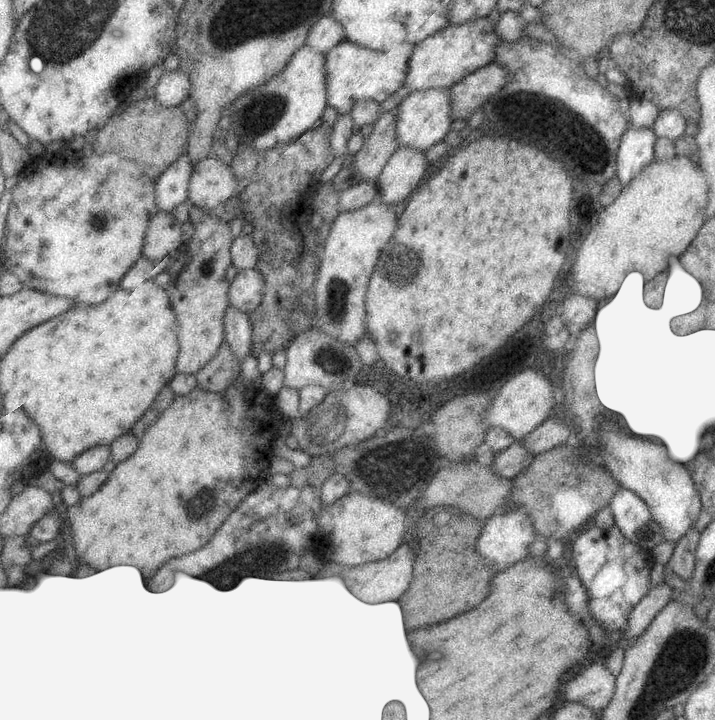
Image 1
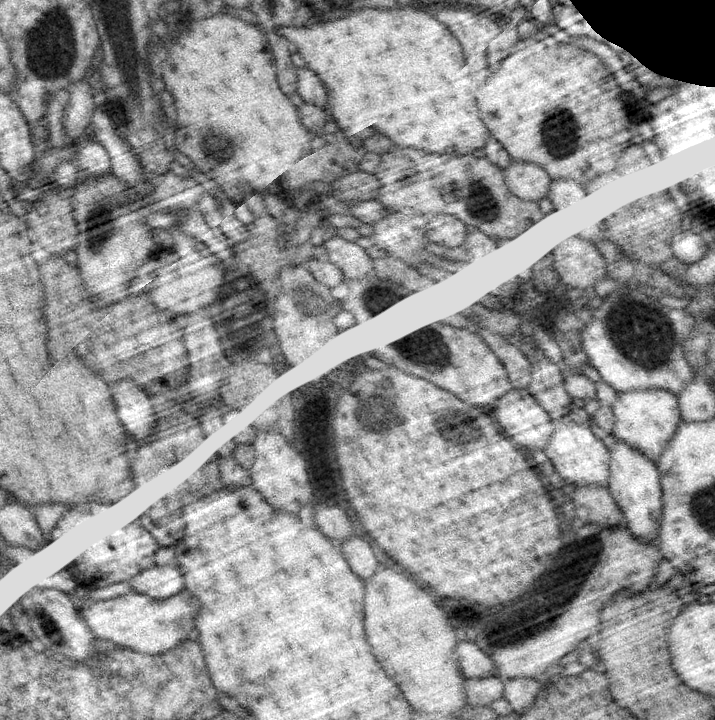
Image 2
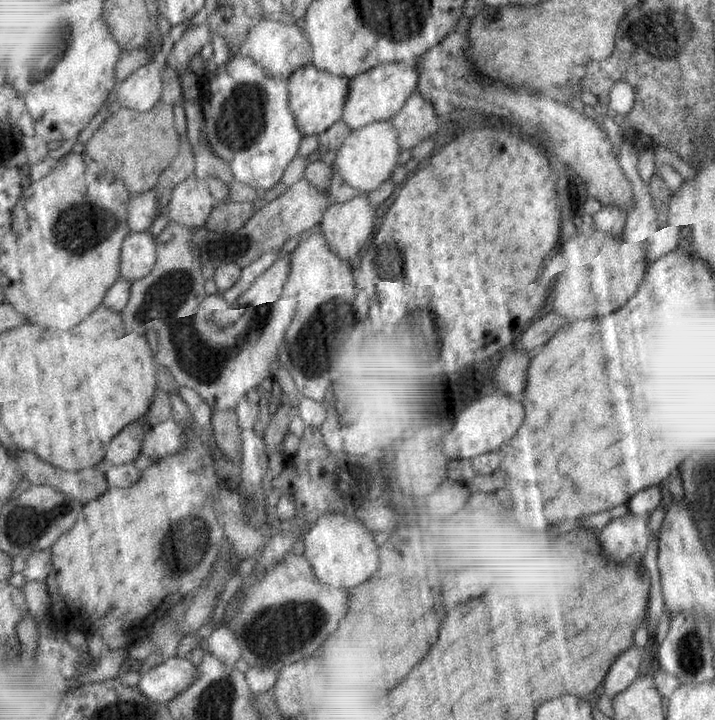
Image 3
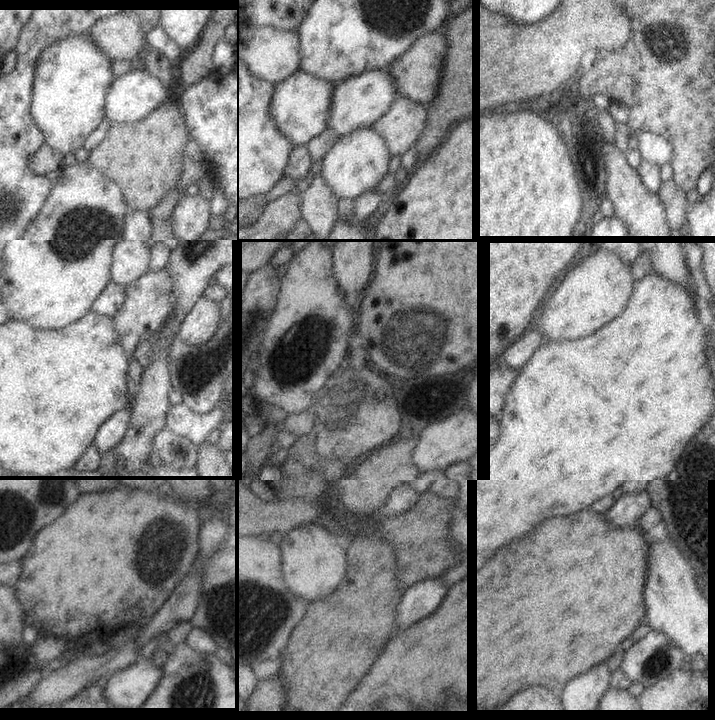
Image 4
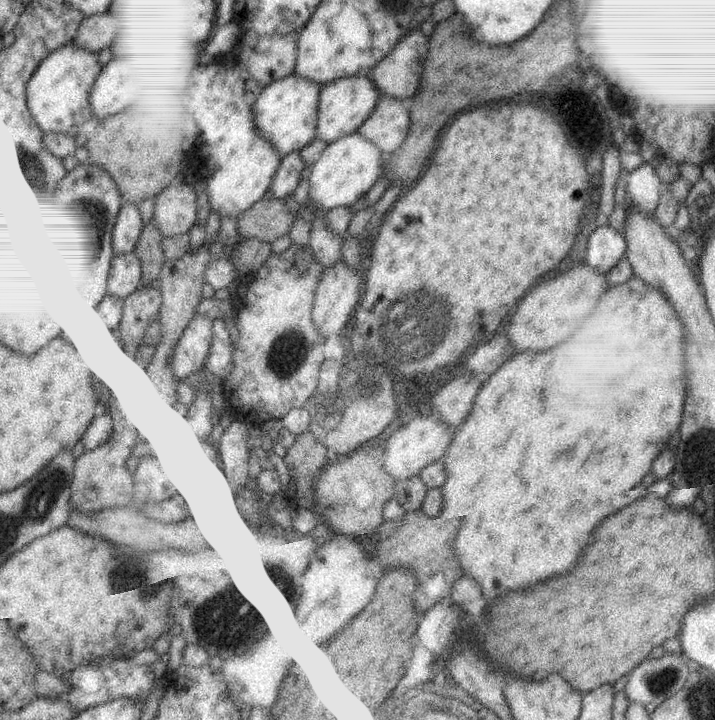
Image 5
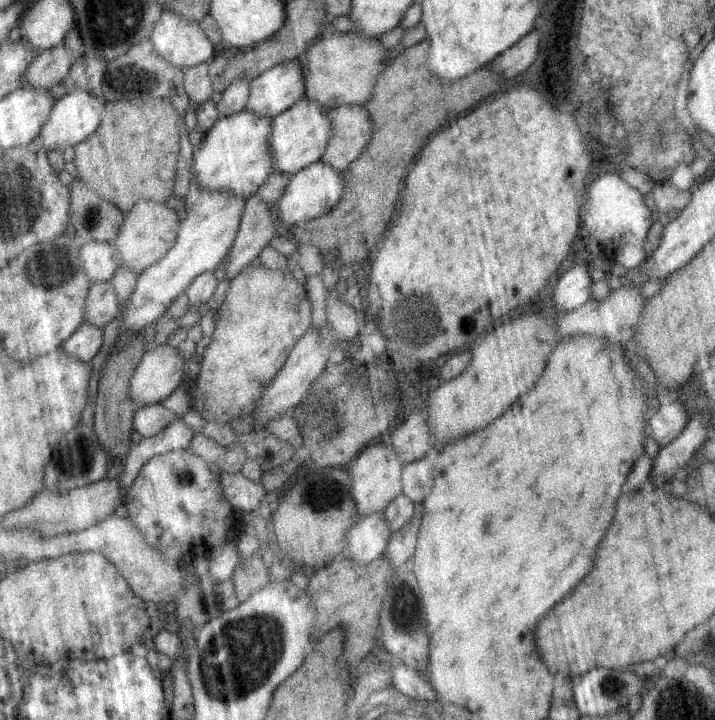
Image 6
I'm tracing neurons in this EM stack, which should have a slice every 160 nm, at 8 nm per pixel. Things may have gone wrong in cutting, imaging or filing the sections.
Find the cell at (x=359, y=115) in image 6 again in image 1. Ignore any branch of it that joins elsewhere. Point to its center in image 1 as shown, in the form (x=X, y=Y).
(x=468, y=95)

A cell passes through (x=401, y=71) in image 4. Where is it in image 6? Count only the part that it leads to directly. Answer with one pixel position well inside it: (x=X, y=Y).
(x=340, y=69)

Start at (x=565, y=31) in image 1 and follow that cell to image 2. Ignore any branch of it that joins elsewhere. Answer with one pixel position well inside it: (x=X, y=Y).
(x=634, y=646)

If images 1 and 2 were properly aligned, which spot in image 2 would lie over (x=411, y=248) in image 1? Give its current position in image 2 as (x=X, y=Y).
(x=465, y=433)

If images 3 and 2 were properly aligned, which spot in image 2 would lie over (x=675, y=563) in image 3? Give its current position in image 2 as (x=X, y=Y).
(x=98, y=608)

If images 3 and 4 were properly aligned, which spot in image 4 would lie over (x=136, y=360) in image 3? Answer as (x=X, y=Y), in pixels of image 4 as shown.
(x=120, y=358)

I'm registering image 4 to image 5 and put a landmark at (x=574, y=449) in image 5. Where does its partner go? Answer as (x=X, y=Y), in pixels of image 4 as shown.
(x=583, y=459)

